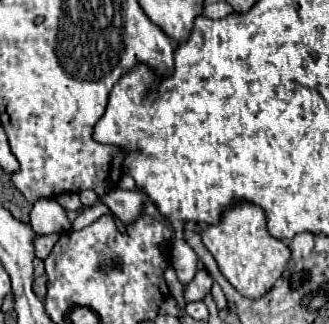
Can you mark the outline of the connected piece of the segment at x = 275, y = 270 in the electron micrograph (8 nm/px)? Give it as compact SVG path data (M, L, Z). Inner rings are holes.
M242 203L228 209L218 225L210 225L202 231L202 243L216 259L222 275L240 295L248 299L260 299L266 291L270 291L290 259L290 249L286 243L268 233L264 209L252 203Z

